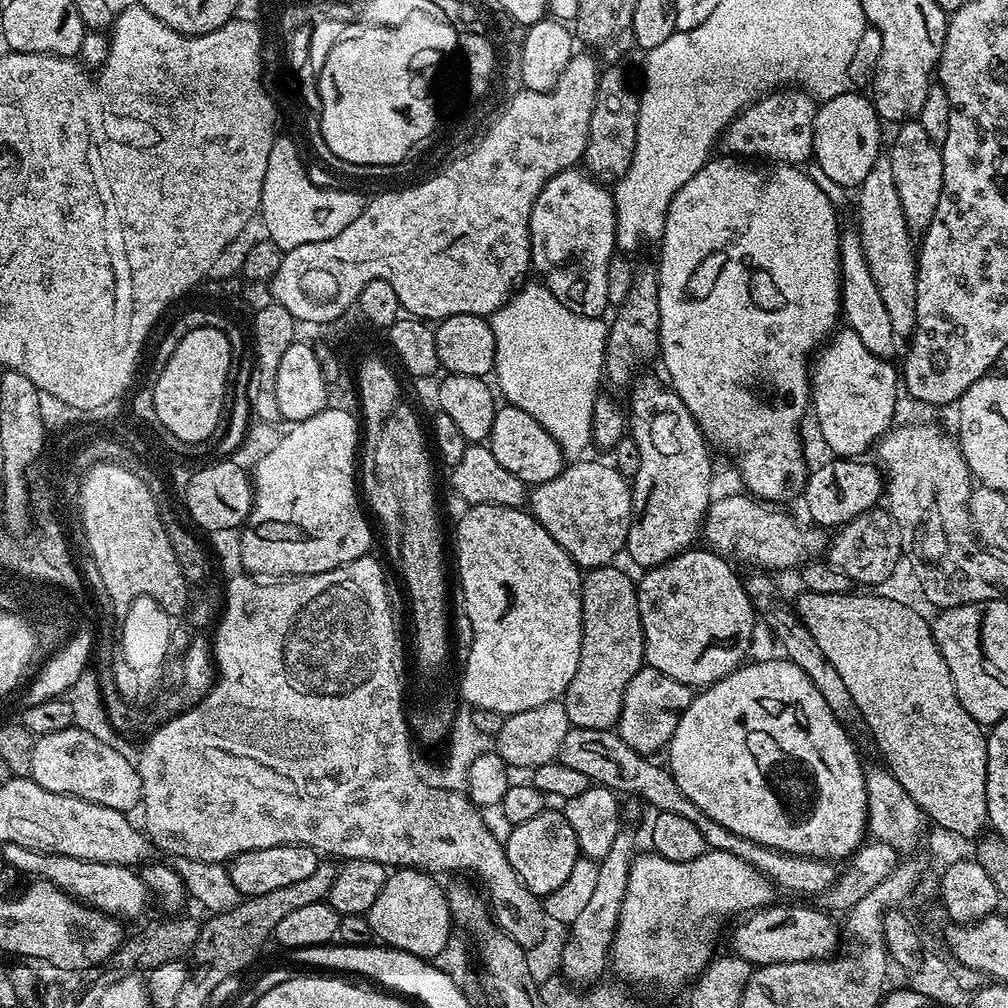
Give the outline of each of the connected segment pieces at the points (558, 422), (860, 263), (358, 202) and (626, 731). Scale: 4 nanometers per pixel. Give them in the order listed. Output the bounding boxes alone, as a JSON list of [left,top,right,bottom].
[[490,282,608,462],[840,230,898,357],[258,134,366,253],[615,666,693,754]]

